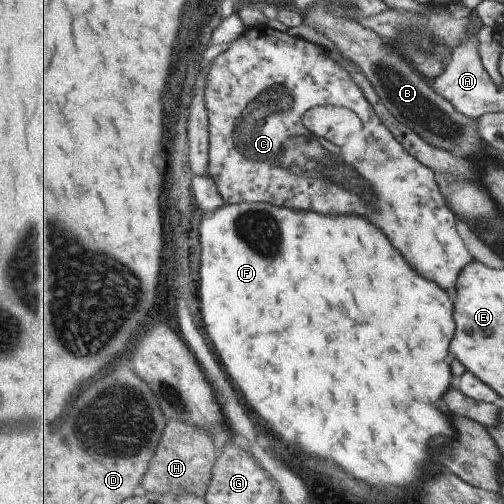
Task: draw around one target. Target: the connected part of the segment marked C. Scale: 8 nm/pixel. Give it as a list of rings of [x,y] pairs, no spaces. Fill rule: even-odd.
[[[266,24],[257,26],[256,28],[246,30],[246,32],[235,42],[218,55],[213,60],[213,66],[210,70],[208,81],[206,84],[206,105],[209,115],[209,130],[210,130],[210,159],[209,170],[212,177],[216,180],[220,193],[226,202],[244,203],[254,202],[257,203],[273,202],[277,206],[287,206],[287,208],[301,208],[301,210],[317,210],[321,214],[341,214],[341,216],[349,216],[349,214],[357,214],[363,218],[369,218],[372,224],[377,228],[381,228],[387,238],[391,240],[391,244],[401,250],[405,258],[411,262],[411,266],[417,266],[417,270],[421,270],[421,274],[427,274],[427,278],[433,278],[443,290],[454,295],[459,284],[459,278],[464,272],[465,268],[471,266],[474,262],[465,240],[461,238],[459,230],[455,230],[457,226],[457,216],[453,214],[453,210],[447,206],[447,200],[443,198],[439,184],[435,180],[435,172],[431,168],[421,163],[419,159],[412,156],[405,148],[404,144],[397,140],[396,135],[384,124],[384,120],[377,115],[373,104],[369,98],[365,96],[365,90],[361,90],[361,86],[353,80],[353,74],[343,68],[341,64],[337,63],[322,45],[307,41],[303,38],[292,37],[287,32],[279,32],[273,28],[269,28]],[[317,106],[339,106],[353,110],[361,120],[363,120],[364,132],[360,137],[350,138],[345,146],[337,146],[331,144],[329,138],[317,138],[313,136],[305,122],[303,122],[303,114],[309,112],[311,108]]]

